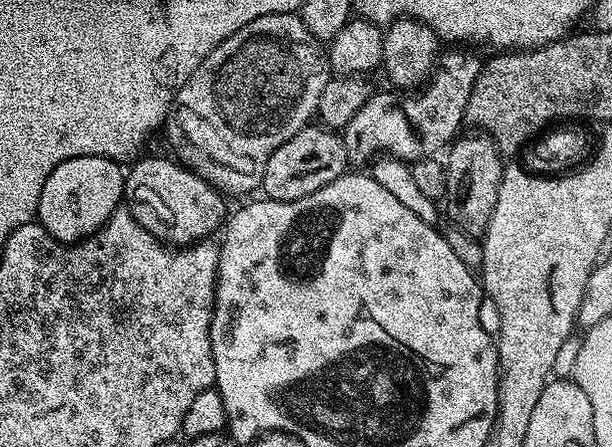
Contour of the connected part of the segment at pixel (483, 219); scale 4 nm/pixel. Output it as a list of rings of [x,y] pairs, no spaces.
[[[461,135],[448,146],[449,158],[444,158],[447,187],[443,198],[443,209],[453,216],[452,224],[467,231],[467,235],[484,238],[491,223],[491,211],[495,211],[495,199],[499,199],[499,183],[503,168],[502,154],[497,152],[492,137],[488,135]]]

